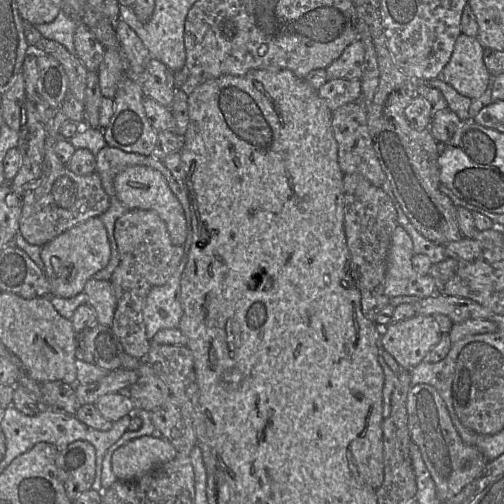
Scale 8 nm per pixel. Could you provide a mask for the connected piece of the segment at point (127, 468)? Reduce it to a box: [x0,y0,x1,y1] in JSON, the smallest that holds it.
[111,435,176,481]

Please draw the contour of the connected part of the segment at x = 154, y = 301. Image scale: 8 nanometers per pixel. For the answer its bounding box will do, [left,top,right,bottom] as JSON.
[142,254,187,340]

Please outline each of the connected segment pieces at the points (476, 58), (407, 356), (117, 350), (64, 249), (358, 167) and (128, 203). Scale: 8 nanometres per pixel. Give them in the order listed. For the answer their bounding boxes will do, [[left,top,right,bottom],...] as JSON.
[[440,33,490,99],[379,315,441,370],[75,323,124,371],[41,217,111,298],[331,101,386,187],[114,165,188,245]]

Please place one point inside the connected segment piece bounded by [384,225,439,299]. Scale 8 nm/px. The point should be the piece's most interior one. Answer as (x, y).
(401, 279)

